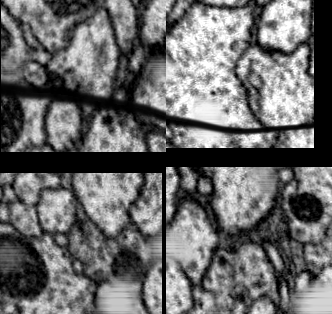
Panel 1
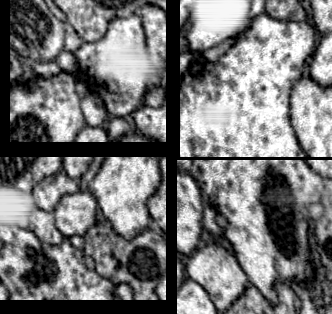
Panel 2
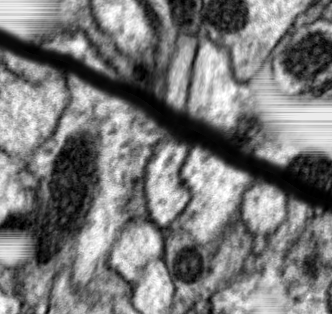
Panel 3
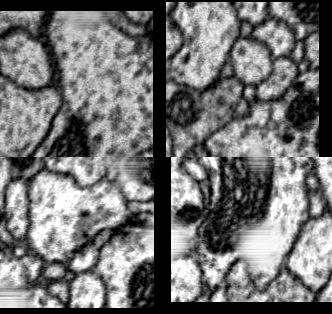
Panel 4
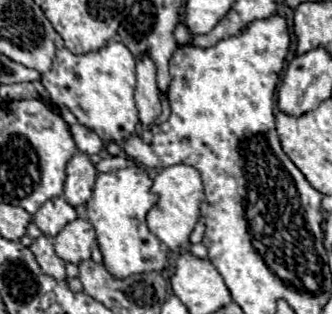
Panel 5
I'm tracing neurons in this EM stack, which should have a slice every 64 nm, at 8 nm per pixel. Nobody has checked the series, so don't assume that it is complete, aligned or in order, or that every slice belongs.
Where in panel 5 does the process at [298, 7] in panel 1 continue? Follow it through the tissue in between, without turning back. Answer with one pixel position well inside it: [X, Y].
[309, 80]

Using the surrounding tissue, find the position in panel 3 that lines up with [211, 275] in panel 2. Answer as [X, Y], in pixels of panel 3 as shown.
[139, 246]

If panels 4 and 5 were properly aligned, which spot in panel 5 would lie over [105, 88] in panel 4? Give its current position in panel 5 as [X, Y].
[231, 109]

